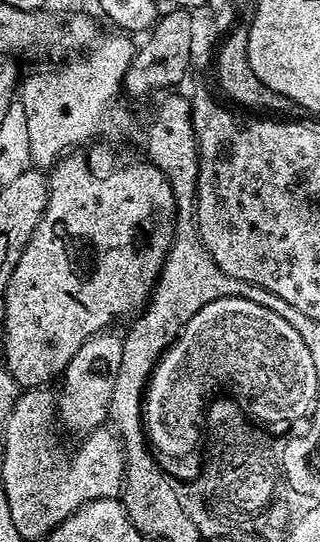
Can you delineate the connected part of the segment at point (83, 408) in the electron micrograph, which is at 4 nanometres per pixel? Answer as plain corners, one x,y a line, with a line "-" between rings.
113,331
96,333
67,363
65,372
60,378
61,393
56,398
57,416
60,424
65,425
73,433
84,435
92,429
100,428
110,420
109,408
115,395
115,379
119,375
119,367
123,363
122,338
116,337

